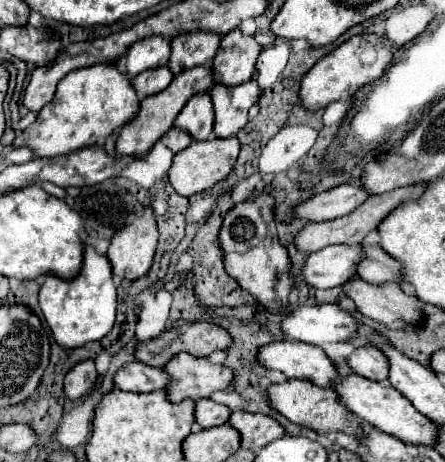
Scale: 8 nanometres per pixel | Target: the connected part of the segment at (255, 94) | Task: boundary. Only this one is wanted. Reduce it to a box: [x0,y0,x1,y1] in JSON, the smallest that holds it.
[211,79,261,137]

